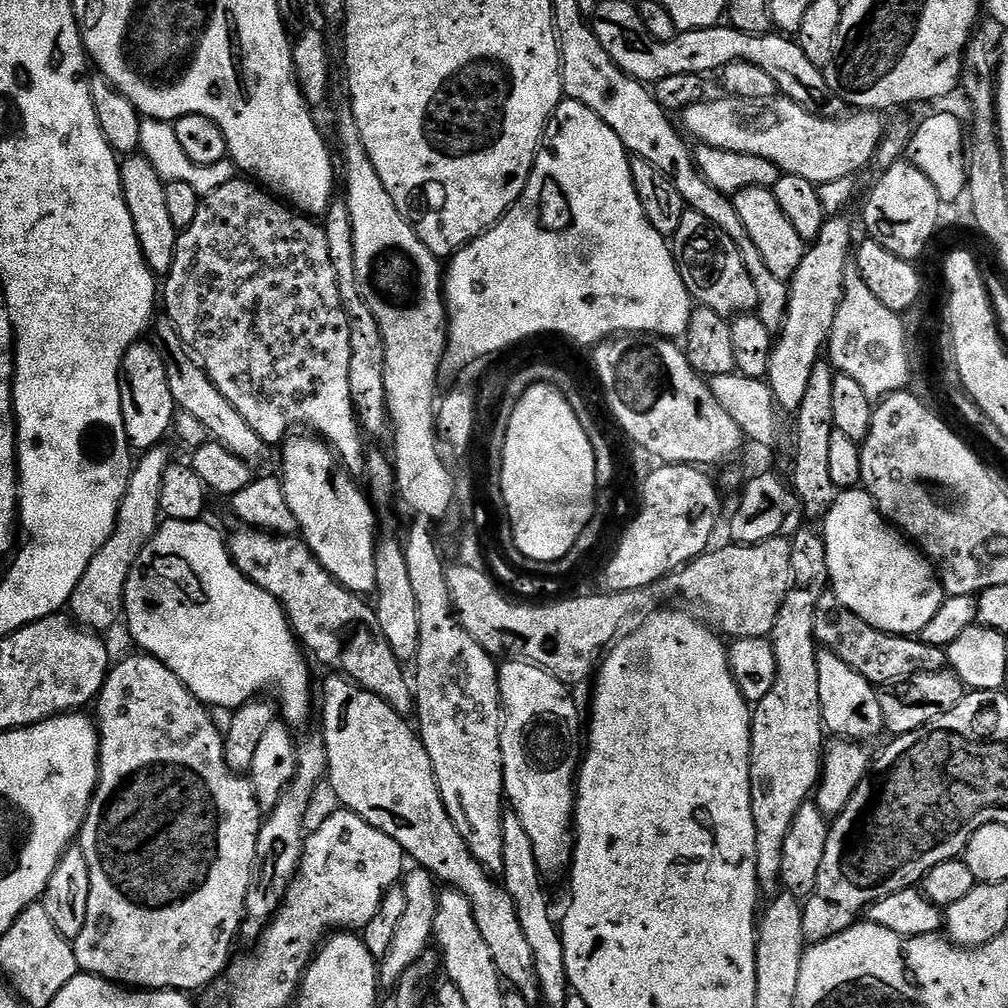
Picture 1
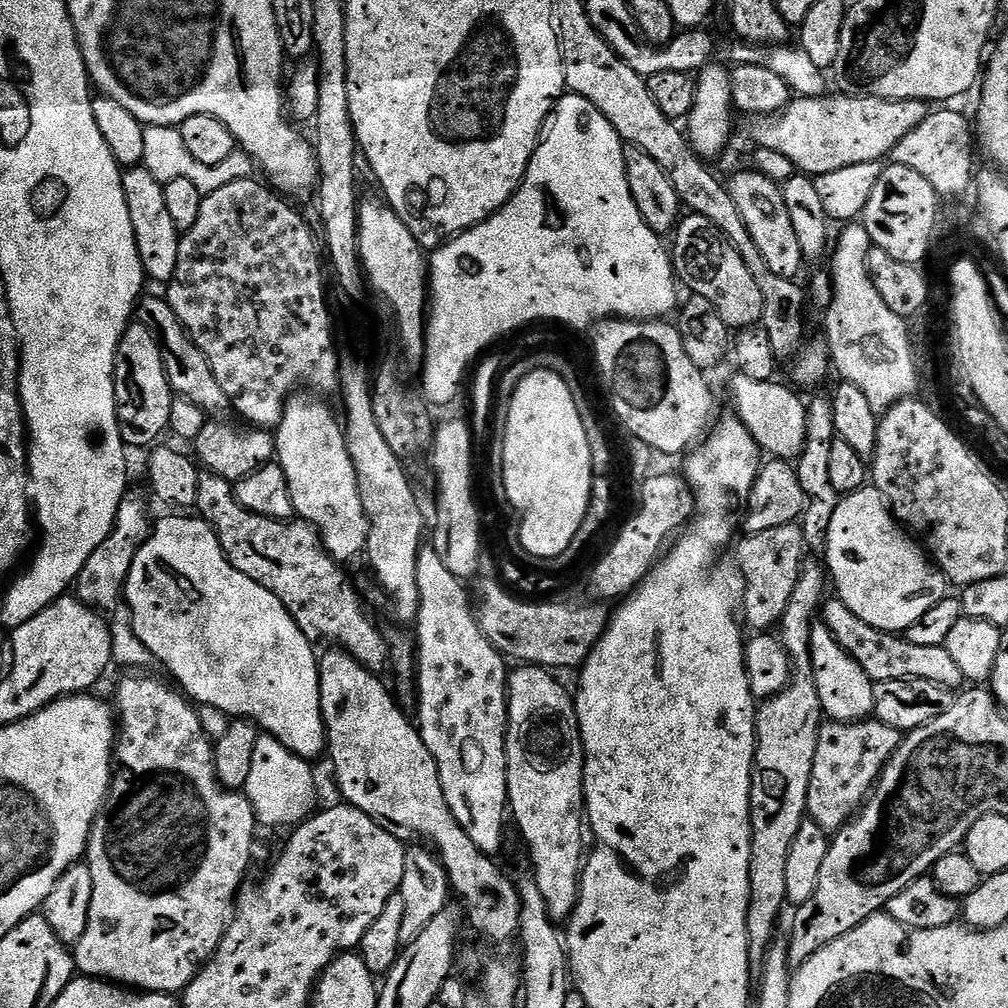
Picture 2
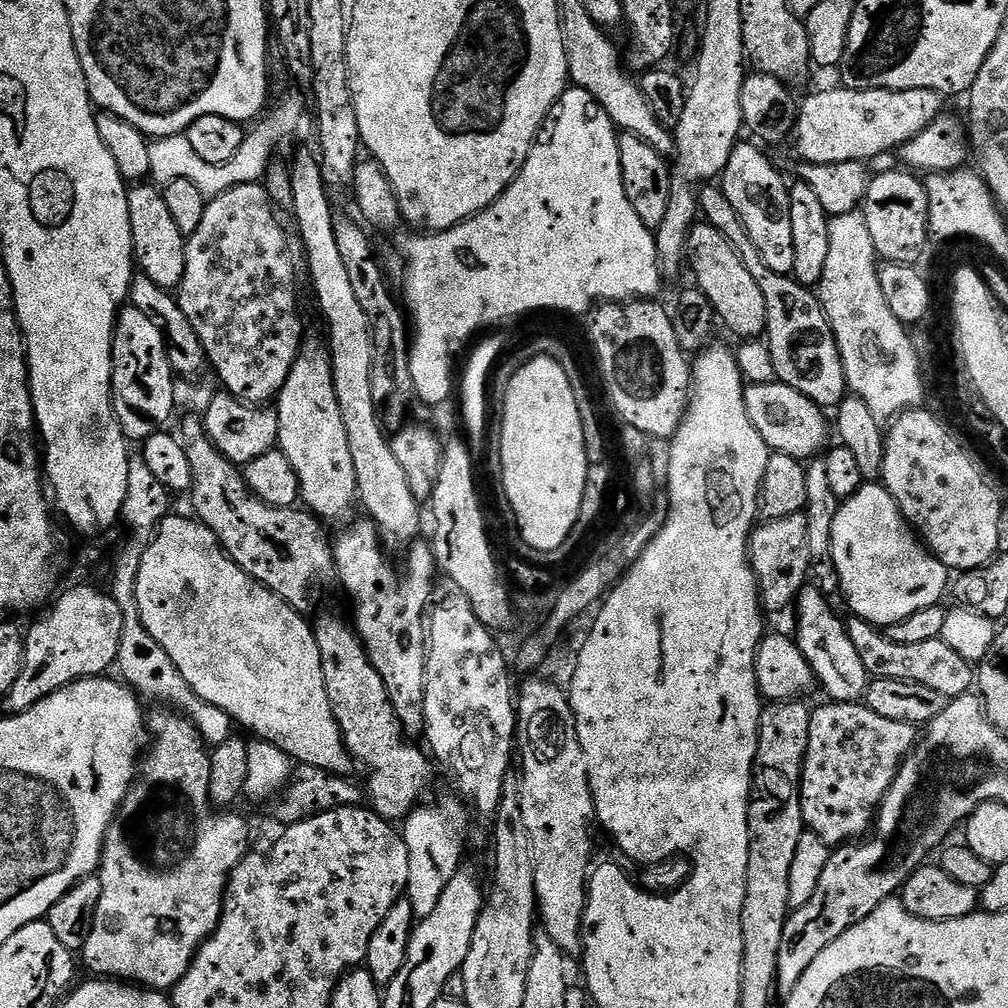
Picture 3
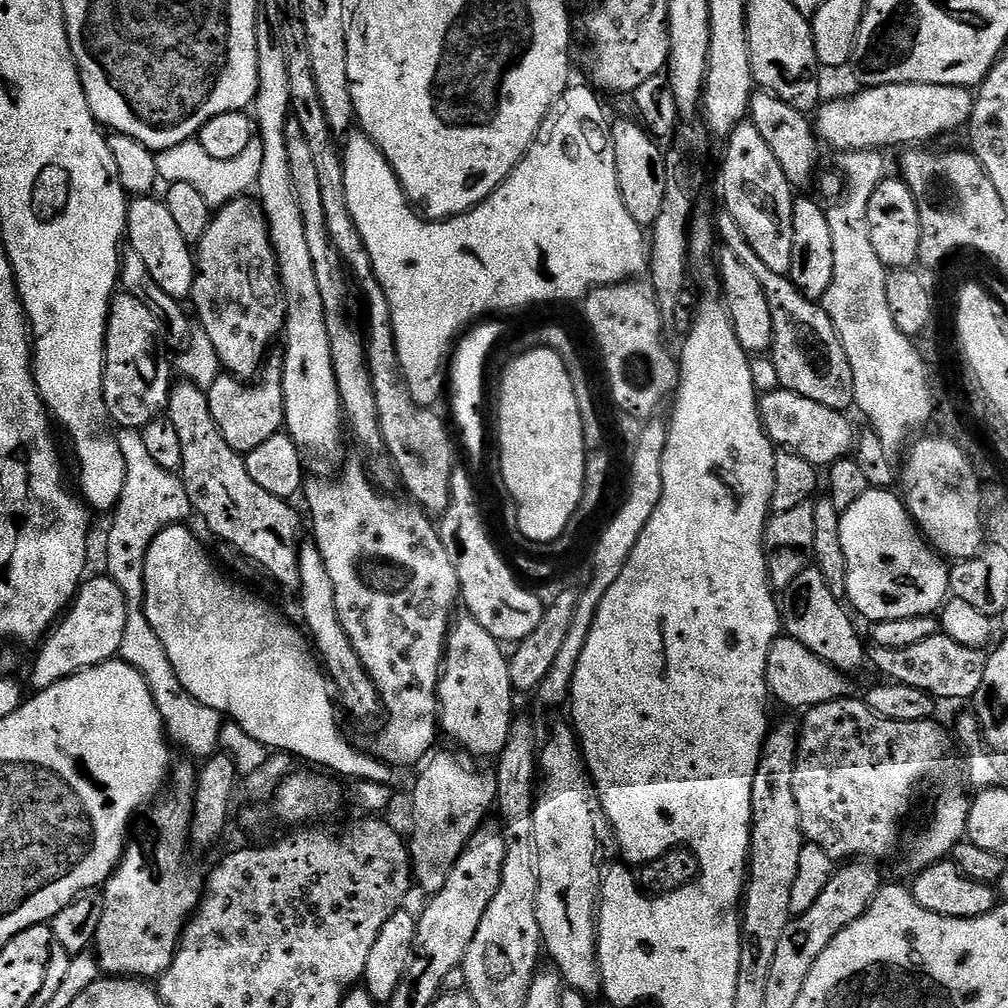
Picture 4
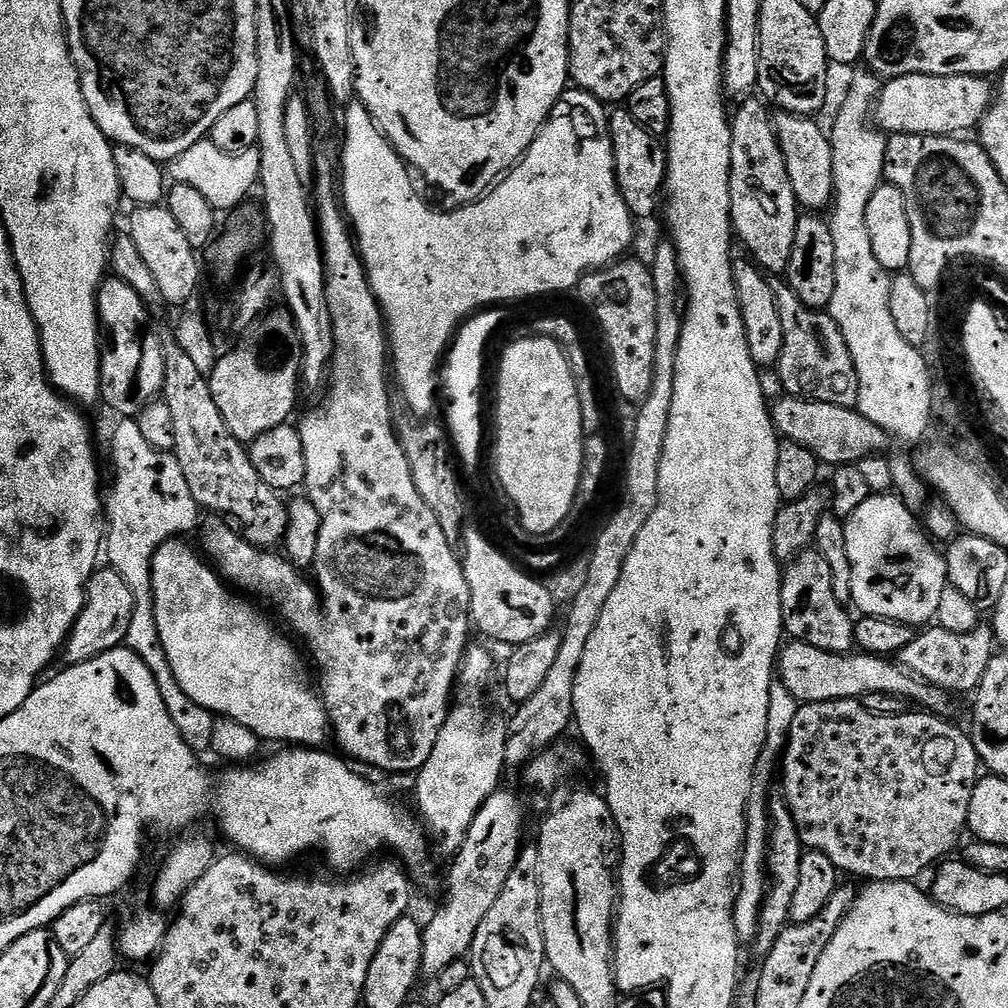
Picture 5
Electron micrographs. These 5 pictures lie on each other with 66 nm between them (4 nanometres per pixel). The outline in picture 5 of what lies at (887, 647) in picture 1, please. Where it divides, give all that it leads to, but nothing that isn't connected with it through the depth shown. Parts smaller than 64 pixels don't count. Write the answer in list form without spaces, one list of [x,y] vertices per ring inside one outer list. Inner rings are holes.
[[[981,623],[980,627],[966,634],[954,634],[939,626],[928,626],[914,638],[914,642],[910,642],[910,646],[898,653],[898,660],[912,675],[926,684],[941,688],[946,694],[972,694],[980,687],[982,674],[986,674],[986,666],[990,666],[992,657],[997,652],[998,641],[991,623]]]

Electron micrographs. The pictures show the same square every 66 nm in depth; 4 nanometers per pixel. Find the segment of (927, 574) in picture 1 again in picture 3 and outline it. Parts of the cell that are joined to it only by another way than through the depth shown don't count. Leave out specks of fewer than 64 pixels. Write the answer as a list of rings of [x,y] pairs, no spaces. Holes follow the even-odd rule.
[[[865,482],[850,499],[841,503],[838,518],[834,518],[832,561],[838,570],[840,592],[852,607],[851,615],[867,620],[873,626],[902,622],[902,618],[910,618],[910,614],[918,614],[918,610],[940,604],[944,591],[950,588],[950,569],[928,551],[901,514],[888,489],[880,482]]]

